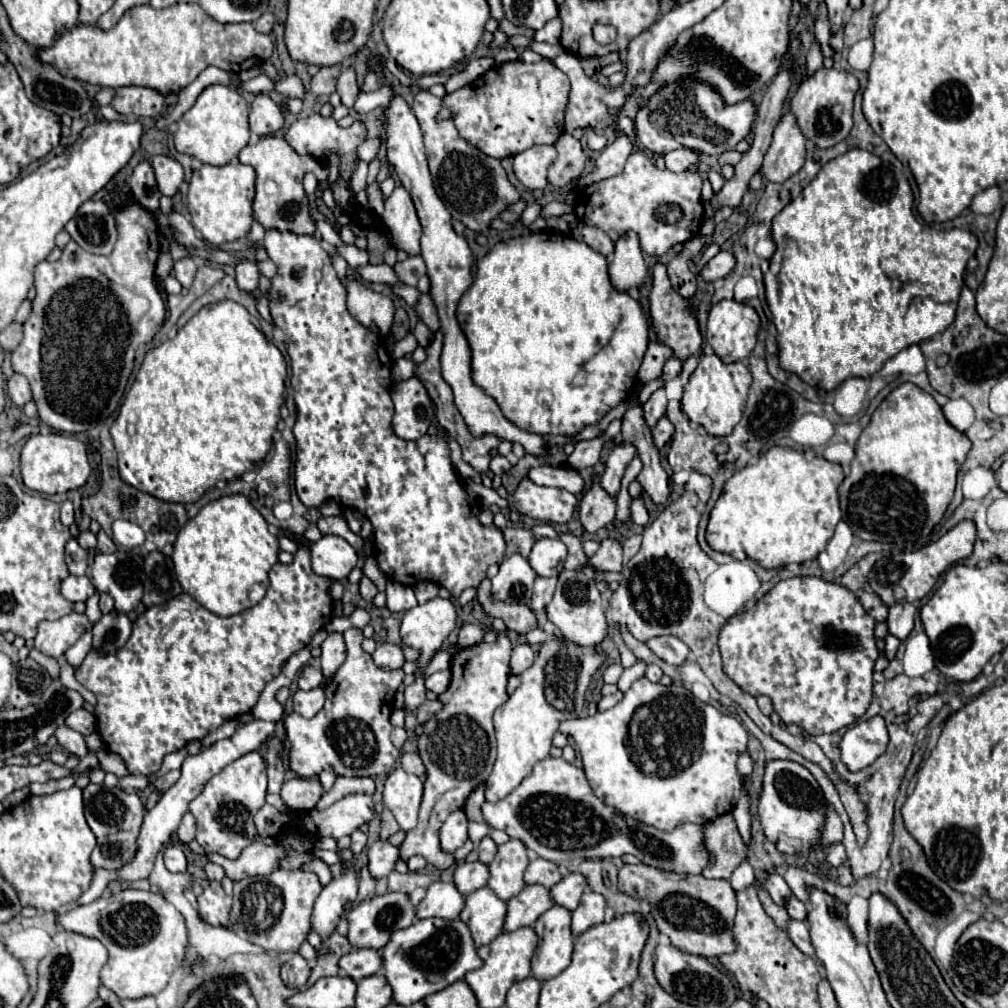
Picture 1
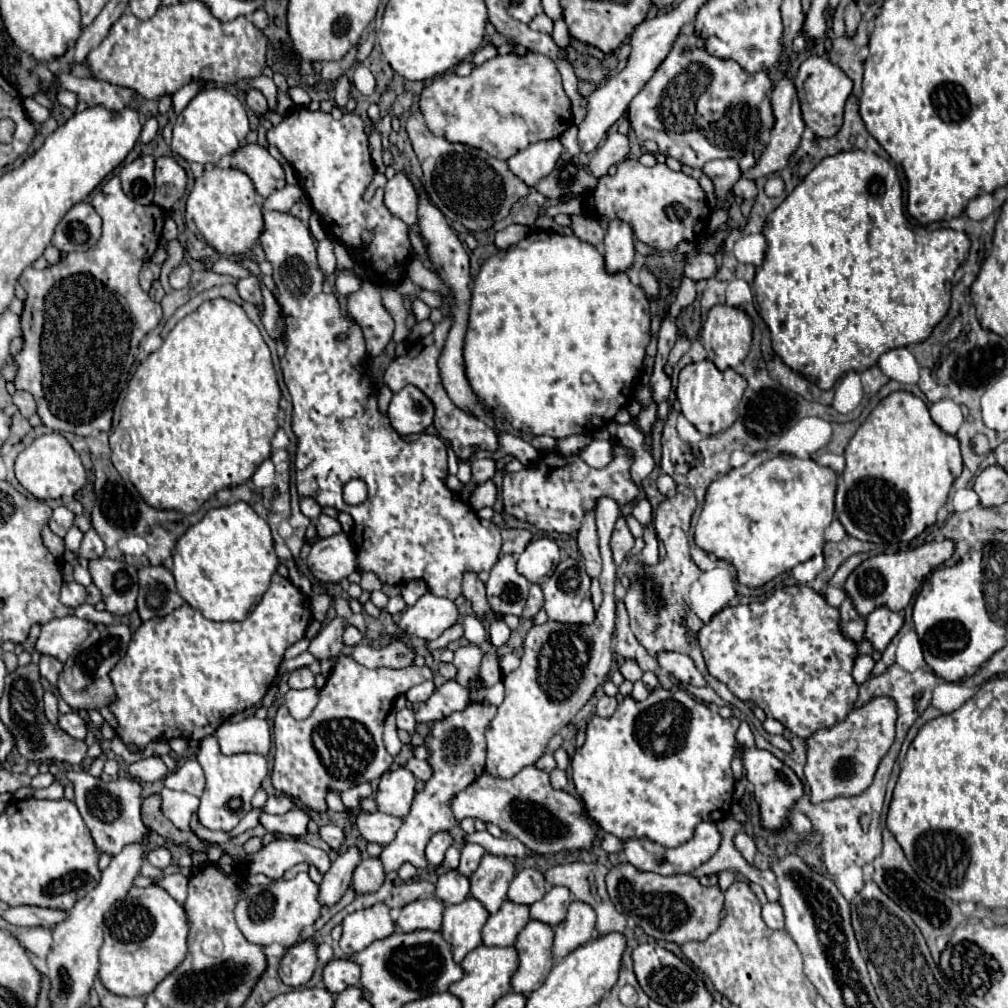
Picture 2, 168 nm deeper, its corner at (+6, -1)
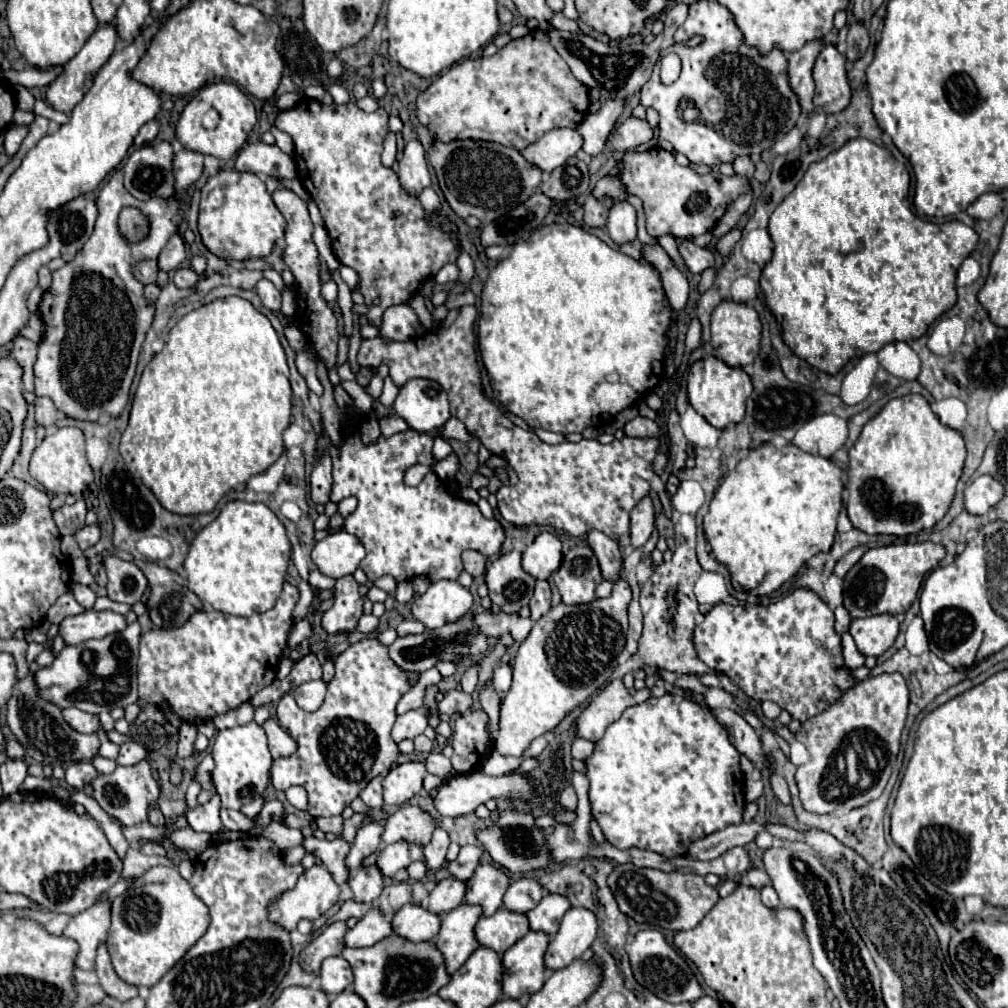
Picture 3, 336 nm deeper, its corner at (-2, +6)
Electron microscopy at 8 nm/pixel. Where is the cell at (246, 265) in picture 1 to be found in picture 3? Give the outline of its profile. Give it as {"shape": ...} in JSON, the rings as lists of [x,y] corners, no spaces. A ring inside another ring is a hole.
{"shape":[[[263,278],[263,280],[259,280],[255,290],[257,290],[257,294],[259,294],[259,298],[261,298],[261,302],[263,302],[263,306],[267,310],[279,312],[279,308],[281,308],[281,292],[273,286],[273,282]]]}

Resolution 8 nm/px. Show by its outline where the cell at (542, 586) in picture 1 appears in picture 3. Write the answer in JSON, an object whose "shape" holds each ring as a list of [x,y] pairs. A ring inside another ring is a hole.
{"shape":[[[545,580],[537,582],[535,594],[529,602],[529,608],[531,608],[531,620],[533,622],[537,622],[543,614],[549,612],[549,608],[551,608],[551,586]]]}

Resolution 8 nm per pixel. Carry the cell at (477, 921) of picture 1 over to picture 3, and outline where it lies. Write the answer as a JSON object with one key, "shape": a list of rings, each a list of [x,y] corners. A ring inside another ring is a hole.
{"shape":[[[461,904],[455,910],[441,916],[441,930],[433,938],[433,944],[445,958],[447,974],[459,970],[465,960],[479,948],[477,940],[473,940],[473,928],[481,918],[479,906]]]}

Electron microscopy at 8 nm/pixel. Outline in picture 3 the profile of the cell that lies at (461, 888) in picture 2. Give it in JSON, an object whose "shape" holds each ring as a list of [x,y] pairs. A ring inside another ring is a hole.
{"shape":[[[447,878],[447,880],[441,880],[435,886],[435,890],[429,894],[429,902],[425,908],[441,916],[445,912],[451,912],[459,904],[463,904],[463,896],[465,896],[465,884],[455,878]]]}

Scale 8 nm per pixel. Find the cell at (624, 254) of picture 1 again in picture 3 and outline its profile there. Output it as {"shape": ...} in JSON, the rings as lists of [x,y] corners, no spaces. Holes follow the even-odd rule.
{"shape":[[[615,202],[609,208],[607,232],[617,244],[627,244],[637,238],[635,226],[635,208],[629,202]]]}

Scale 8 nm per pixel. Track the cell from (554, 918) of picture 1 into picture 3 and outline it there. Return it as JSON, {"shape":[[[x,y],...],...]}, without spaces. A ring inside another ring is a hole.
{"shape":[[[543,932],[525,934],[509,952],[503,954],[503,994],[511,1000],[521,998],[523,994],[535,994],[541,990],[545,980],[545,962],[543,954],[547,950],[549,936]]]}

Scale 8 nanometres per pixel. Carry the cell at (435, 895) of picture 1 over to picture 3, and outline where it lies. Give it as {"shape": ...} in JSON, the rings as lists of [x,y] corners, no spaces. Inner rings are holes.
{"shape":[[[407,904],[391,918],[391,928],[397,936],[411,942],[429,942],[437,936],[437,928],[441,926],[441,918],[425,912],[423,906]]]}

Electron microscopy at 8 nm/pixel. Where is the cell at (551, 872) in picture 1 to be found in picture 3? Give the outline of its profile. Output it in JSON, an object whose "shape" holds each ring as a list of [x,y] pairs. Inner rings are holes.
{"shape":[[[519,878],[507,888],[503,896],[503,908],[509,912],[527,914],[531,908],[539,904],[543,894],[545,890],[533,878]]]}

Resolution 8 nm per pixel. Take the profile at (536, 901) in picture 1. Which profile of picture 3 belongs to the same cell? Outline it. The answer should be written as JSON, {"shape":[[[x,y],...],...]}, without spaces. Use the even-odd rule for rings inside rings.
{"shape":[[[499,908],[493,916],[479,918],[479,922],[475,926],[475,938],[477,938],[479,946],[491,948],[497,954],[503,954],[527,932],[529,932],[527,916],[517,916],[513,912],[505,912],[505,908]]]}

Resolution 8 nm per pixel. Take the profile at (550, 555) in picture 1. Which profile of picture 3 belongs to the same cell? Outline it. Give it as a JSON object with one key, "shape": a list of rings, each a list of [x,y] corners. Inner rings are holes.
{"shape":[[[541,532],[523,552],[523,570],[537,580],[547,580],[561,566],[561,540],[551,532]]]}

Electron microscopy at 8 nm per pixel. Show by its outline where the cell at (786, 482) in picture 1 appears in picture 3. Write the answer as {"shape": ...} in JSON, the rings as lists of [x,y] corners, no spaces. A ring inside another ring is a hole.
{"shape":[[[769,444],[751,450],[739,460],[737,468],[721,480],[709,504],[703,528],[711,544],[711,554],[729,570],[731,582],[737,582],[747,592],[757,590],[771,572],[777,572],[777,588],[781,588],[809,558],[819,552],[829,552],[841,510],[841,492],[841,468],[829,458],[801,452],[793,444],[787,444],[785,452]]]}

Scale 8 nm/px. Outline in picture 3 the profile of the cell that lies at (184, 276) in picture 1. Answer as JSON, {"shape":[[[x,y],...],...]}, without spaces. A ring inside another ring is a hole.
{"shape":[[[177,268],[173,272],[173,284],[177,288],[193,288],[197,284],[197,274],[189,268]]]}

